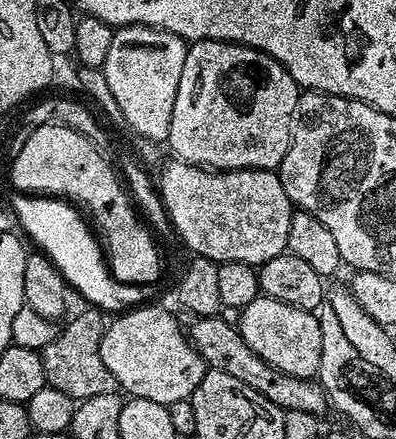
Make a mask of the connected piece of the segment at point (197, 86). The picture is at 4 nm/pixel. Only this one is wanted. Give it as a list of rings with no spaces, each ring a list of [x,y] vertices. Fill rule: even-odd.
[[[209,38],[193,42],[186,52],[186,64],[182,64],[178,96],[174,96],[167,149],[172,149],[179,161],[209,170],[276,170],[290,148],[292,117],[301,93],[290,72],[260,50]]]

